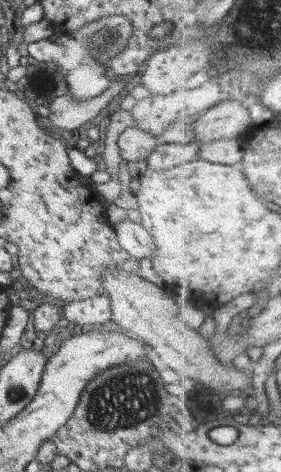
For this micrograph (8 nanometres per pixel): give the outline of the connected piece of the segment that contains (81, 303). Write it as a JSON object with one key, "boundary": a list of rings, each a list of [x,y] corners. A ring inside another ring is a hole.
{"boundary":[[[107,295],[75,299],[60,306],[64,326],[94,325],[99,327],[110,320],[112,315],[112,305]]]}

